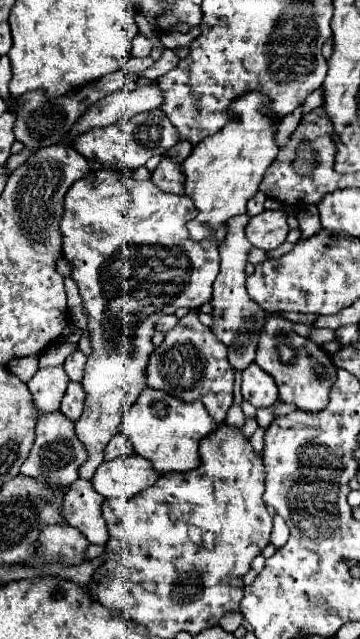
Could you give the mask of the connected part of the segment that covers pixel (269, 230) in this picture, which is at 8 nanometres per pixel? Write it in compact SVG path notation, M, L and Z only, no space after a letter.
M281 205L280 209L264 210L260 215L252 217L246 225L246 237L254 247L260 249L276 249L286 241L288 235L287 216L296 210L294 206Z

